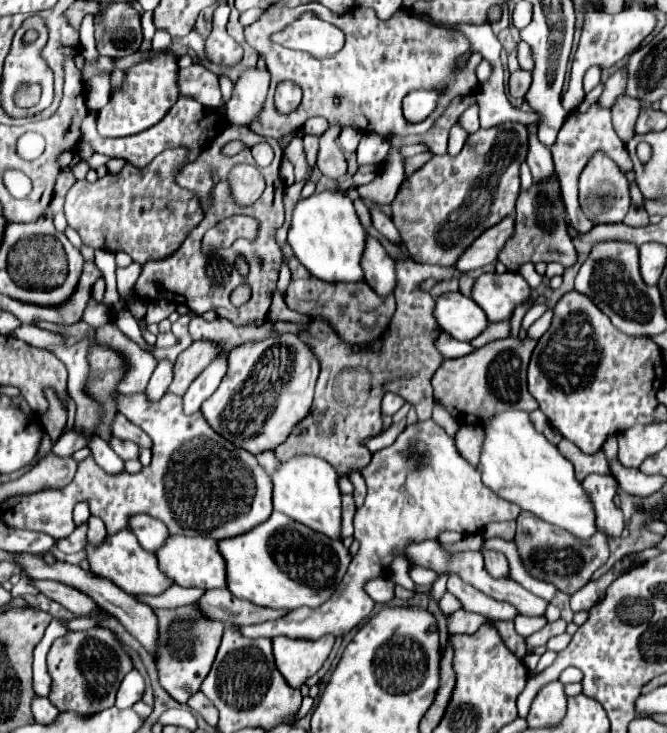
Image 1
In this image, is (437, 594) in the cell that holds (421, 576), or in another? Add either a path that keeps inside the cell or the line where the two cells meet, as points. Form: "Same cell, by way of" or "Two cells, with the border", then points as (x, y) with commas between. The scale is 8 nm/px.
Two cells, with the border (428, 589), (438, 580), (440, 575)

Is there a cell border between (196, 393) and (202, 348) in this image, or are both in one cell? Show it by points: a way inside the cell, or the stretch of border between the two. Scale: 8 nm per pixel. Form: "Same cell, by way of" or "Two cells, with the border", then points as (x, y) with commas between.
Two cells, with the border (182, 395), (185, 395), (187, 388), (195, 381), (195, 378), (221, 354)

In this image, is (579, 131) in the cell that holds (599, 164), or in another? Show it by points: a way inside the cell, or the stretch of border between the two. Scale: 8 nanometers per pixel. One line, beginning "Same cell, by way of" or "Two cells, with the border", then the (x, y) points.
Two cells, with the border (590, 218), (584, 215), (583, 209), (579, 204), (578, 181), (583, 168), (591, 159), (591, 156), (598, 151), (604, 152), (626, 173)

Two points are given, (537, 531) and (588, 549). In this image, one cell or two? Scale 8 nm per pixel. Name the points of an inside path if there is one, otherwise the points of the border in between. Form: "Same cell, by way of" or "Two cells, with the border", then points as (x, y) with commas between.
Same cell, by way of (560, 554)

